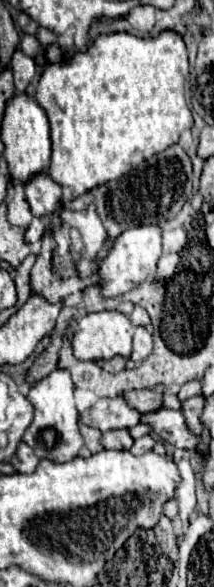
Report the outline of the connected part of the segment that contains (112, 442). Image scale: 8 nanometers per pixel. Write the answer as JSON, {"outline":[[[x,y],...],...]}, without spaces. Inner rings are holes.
{"outline":[[[119,429],[119,431],[107,431],[103,433],[103,445],[107,449],[131,449],[133,439],[129,435],[127,429]]]}

